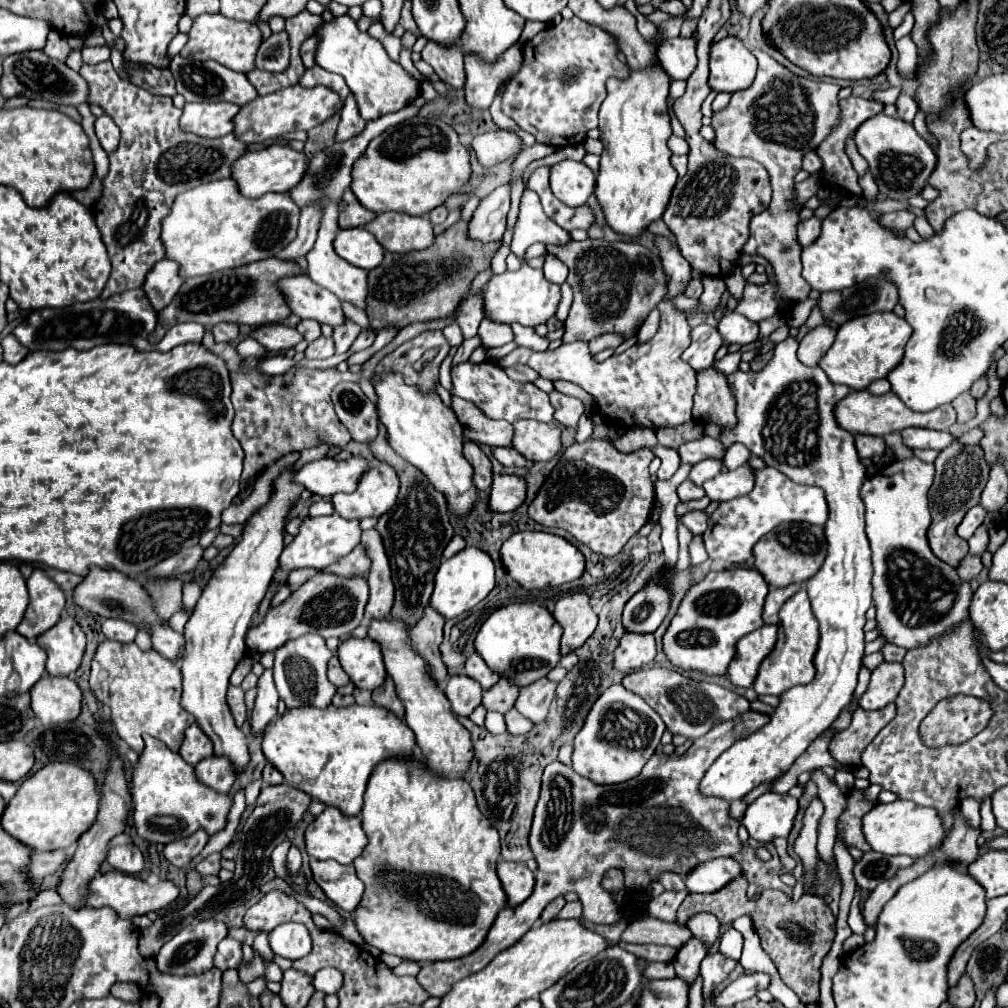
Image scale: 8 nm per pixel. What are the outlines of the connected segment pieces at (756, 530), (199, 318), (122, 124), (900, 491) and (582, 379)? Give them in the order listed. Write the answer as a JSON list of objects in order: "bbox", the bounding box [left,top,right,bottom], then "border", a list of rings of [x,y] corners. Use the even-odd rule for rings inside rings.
[{"bbox":[703,468,827,564],"border":[[[775,468],[755,470],[755,488],[747,496],[739,496],[721,502],[709,516],[709,526],[703,532],[705,548],[711,560],[727,560],[731,564],[747,564],[751,560],[751,548],[781,522],[809,522],[823,526],[827,522],[825,494],[817,486],[801,486],[791,482]]]},{"bbox":[155,258,303,334],"border":[[[267,258],[233,270],[187,278],[183,288],[179,290],[179,296],[175,296],[175,300],[163,312],[159,312],[159,328],[155,330],[155,334],[163,334],[167,332],[167,328],[179,322],[199,322],[205,328],[211,328],[219,322],[247,324],[253,328],[283,322],[291,316],[291,308],[287,306],[287,300],[279,290],[277,282],[281,278],[301,276],[301,274],[303,274],[301,266],[293,260]],[[249,316],[269,316],[269,318],[249,318]]]},{"bbox":[79,60,249,300],"border":[[[109,60],[95,64],[95,66],[83,64],[83,68],[79,72],[83,72],[85,80],[91,84],[91,100],[89,102],[103,106],[105,114],[109,114],[121,130],[121,144],[109,156],[111,166],[109,166],[109,174],[103,180],[103,196],[93,206],[97,226],[101,230],[103,242],[105,242],[107,252],[111,256],[111,278],[107,280],[107,284],[99,296],[101,300],[107,300],[107,298],[121,294],[125,290],[143,288],[147,272],[159,260],[165,258],[165,246],[161,240],[161,222],[169,216],[171,202],[175,200],[175,196],[179,196],[179,194],[183,194],[195,186],[207,184],[211,180],[229,178],[231,166],[247,152],[249,144],[243,144],[235,134],[207,140],[207,138],[201,138],[201,136],[195,136],[191,132],[181,130],[181,126],[179,126],[181,110],[173,106],[171,98],[149,94],[147,90],[143,90],[143,88],[139,88],[127,80],[121,80],[115,74]]]},{"bbox":[861,456,973,650],"border":[[[913,456],[891,462],[889,468],[865,478],[861,486],[867,522],[865,532],[873,550],[873,602],[877,608],[877,628],[887,642],[907,650],[927,644],[931,636],[943,634],[951,624],[969,618],[973,596],[969,582],[961,580],[953,566],[943,564],[927,544],[927,528],[931,524],[927,492],[933,474],[933,464],[925,464]]]},{"bbox":[499,236,695,428],"border":[[[659,236],[655,240],[659,246],[659,256],[663,260],[663,268],[667,270],[667,276],[671,280],[669,284],[669,294],[663,298],[663,302],[657,306],[663,316],[661,316],[661,326],[657,334],[645,342],[639,342],[625,350],[623,354],[613,354],[605,362],[595,362],[593,356],[589,354],[587,342],[571,342],[571,344],[561,344],[555,350],[545,350],[545,352],[533,352],[527,348],[517,348],[509,356],[501,358],[499,364],[503,368],[509,368],[513,364],[527,364],[539,376],[549,378],[549,380],[567,380],[577,386],[581,386],[585,392],[589,392],[595,398],[597,410],[609,426],[639,426],[639,428],[675,428],[681,424],[687,424],[693,420],[693,394],[695,394],[695,370],[681,360],[681,352],[687,348],[689,338],[691,338],[691,328],[687,324],[685,314],[681,314],[669,298],[683,294],[685,286],[691,280],[691,266],[687,260],[681,256],[673,244]]]}]

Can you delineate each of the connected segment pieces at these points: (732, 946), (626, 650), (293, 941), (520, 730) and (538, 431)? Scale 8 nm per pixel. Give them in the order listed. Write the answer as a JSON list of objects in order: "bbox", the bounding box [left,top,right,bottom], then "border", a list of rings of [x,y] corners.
[{"bbox":[719,926,743,960],"border":[[[733,926],[725,928],[725,932],[721,934],[721,946],[719,950],[733,960],[739,960],[741,956],[741,944],[743,944],[743,936],[739,936],[739,932],[735,932]]]},{"bbox":[613,634,655,674],"border":[[[625,634],[619,640],[619,646],[613,654],[613,668],[621,674],[629,674],[633,670],[641,670],[643,666],[651,664],[655,658],[655,638],[653,634],[637,636]]]},{"bbox":[269,924,311,960],"border":[[[281,924],[269,932],[269,944],[277,956],[299,960],[311,952],[311,934],[303,924]]]},{"bbox":[505,708,533,734],"border":[[[511,708],[507,714],[505,714],[505,724],[507,724],[507,732],[509,734],[525,734],[527,730],[533,728],[533,722],[525,716],[521,716],[515,708]]]},{"bbox":[513,422,561,462],"border":[[[515,422],[513,448],[531,462],[549,462],[561,450],[561,428],[555,422]]]}]

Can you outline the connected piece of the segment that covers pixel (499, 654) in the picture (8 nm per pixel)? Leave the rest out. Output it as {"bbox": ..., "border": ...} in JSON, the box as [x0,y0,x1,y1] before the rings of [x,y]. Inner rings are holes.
{"bbox":[475,602,561,686],"border":[[[516,602],[495,610],[481,626],[475,638],[475,650],[487,662],[493,672],[511,680],[517,686],[527,686],[557,666],[561,652],[561,626],[551,612],[536,602]]]}

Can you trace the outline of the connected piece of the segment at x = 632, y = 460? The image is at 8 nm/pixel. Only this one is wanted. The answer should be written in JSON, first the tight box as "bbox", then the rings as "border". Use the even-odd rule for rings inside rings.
{"bbox":[529,442,655,556],"border":[[[583,442],[573,444],[565,450],[555,470],[549,474],[547,482],[539,490],[537,498],[529,506],[529,516],[549,528],[563,528],[573,534],[579,542],[587,544],[593,552],[603,556],[617,556],[625,542],[637,534],[637,530],[651,520],[655,508],[655,490],[649,478],[649,464],[655,458],[651,450],[637,450],[631,454],[621,454],[611,442]]]}

